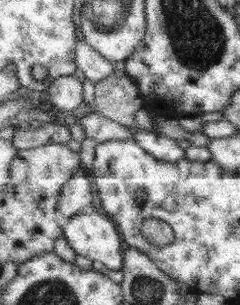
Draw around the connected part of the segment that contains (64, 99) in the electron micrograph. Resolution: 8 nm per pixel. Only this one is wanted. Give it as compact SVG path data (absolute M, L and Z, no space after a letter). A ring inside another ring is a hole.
M60 76L52 82L49 92L51 103L60 111L80 108L84 103L84 86L82 80L72 76Z

